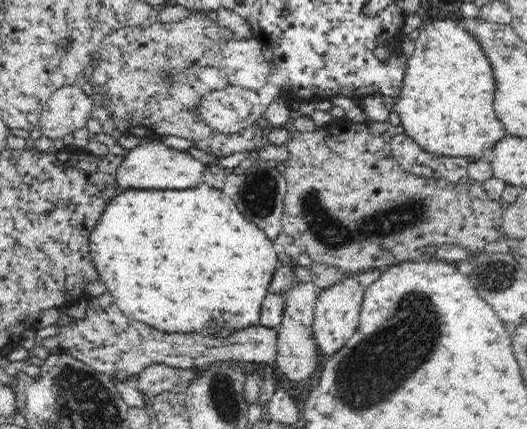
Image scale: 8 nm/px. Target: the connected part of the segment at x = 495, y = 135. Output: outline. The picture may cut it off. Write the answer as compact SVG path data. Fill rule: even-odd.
M459 16L455 19L433 19L420 27L394 110L400 115L405 135L410 136L425 150L442 155L474 158L482 150L494 148L507 136L507 130L495 114L494 90L494 70L486 51L482 49L480 41L462 25Z

